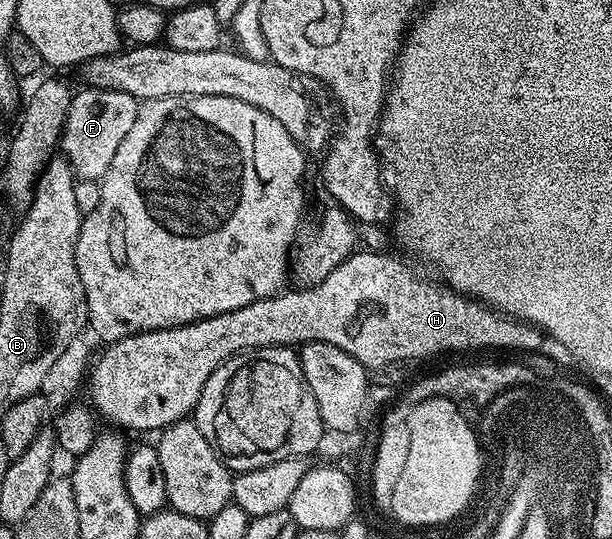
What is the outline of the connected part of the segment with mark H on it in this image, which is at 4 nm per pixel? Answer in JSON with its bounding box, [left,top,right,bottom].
[87,251,547,433]

